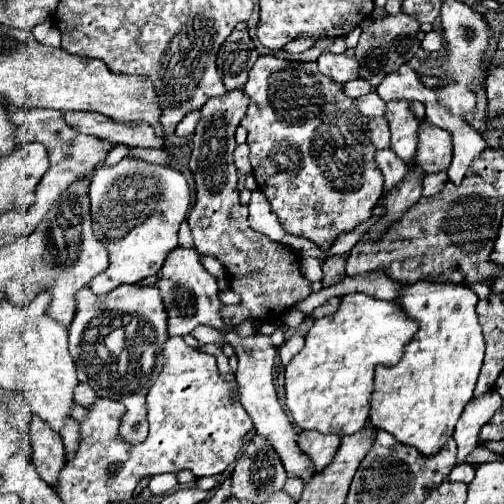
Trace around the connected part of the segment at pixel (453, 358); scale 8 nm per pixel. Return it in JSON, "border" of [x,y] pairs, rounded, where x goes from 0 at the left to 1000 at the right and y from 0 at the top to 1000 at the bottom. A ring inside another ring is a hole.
{"border":[[[829,558],[798,573],[798,585],[786,597],[837,645],[802,688],[790,724],[746,728],[734,839],[746,851],[782,863],[790,879],[813,883],[853,907],[885,883],[889,867],[897,867],[905,835],[944,768],[960,708],[960,669],[940,617],[948,589],[925,565]]]}

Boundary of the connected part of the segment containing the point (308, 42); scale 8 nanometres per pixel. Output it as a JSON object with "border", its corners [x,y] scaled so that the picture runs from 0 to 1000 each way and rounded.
{"border":[[[583,77],[563,93],[563,101],[567,105],[599,105],[599,101],[615,97],[623,85],[627,85],[627,77]]]}

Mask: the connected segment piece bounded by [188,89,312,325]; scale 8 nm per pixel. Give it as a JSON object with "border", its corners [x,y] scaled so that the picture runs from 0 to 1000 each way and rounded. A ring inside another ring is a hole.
{"border":[[[460,177],[437,192],[421,192],[397,216],[397,236],[381,272],[381,312],[373,323],[389,355],[389,407],[373,431],[389,498],[429,506],[452,538],[460,577],[480,585],[476,605],[440,609],[440,629],[456,645],[472,645],[484,633],[524,637],[540,625],[552,629],[619,581],[615,558],[595,542],[587,502],[532,474],[524,462],[504,458],[492,446],[492,411],[472,395],[472,351],[460,323],[468,292],[464,260],[484,236],[492,204],[496,196],[480,177]]]}

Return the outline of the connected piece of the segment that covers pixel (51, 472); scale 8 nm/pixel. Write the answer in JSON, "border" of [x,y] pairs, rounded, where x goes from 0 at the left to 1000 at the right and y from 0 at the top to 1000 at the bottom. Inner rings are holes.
{"border":[[[63,827],[60,843],[63,891],[67,891],[67,923],[75,942],[99,962],[115,962],[115,942],[127,927],[127,883],[123,871],[87,839],[83,831]]]}

